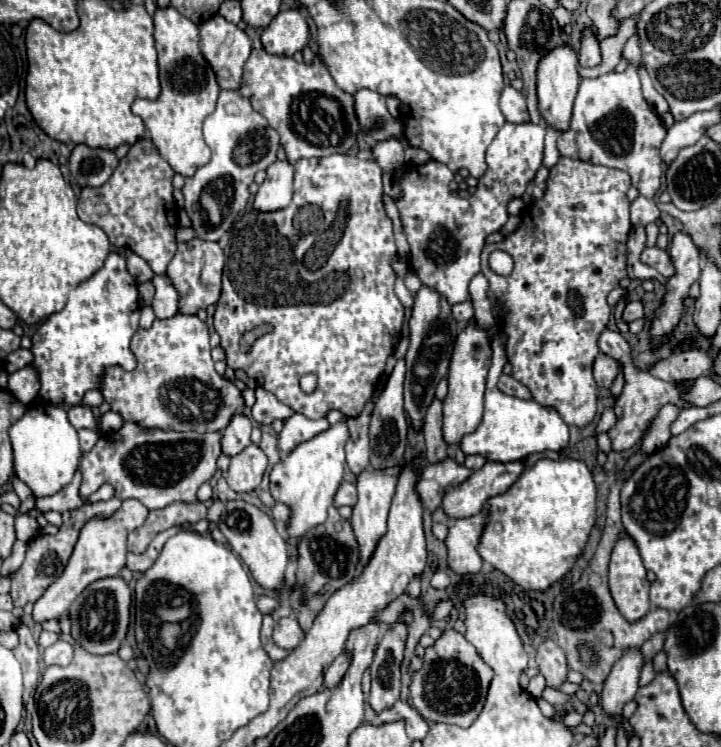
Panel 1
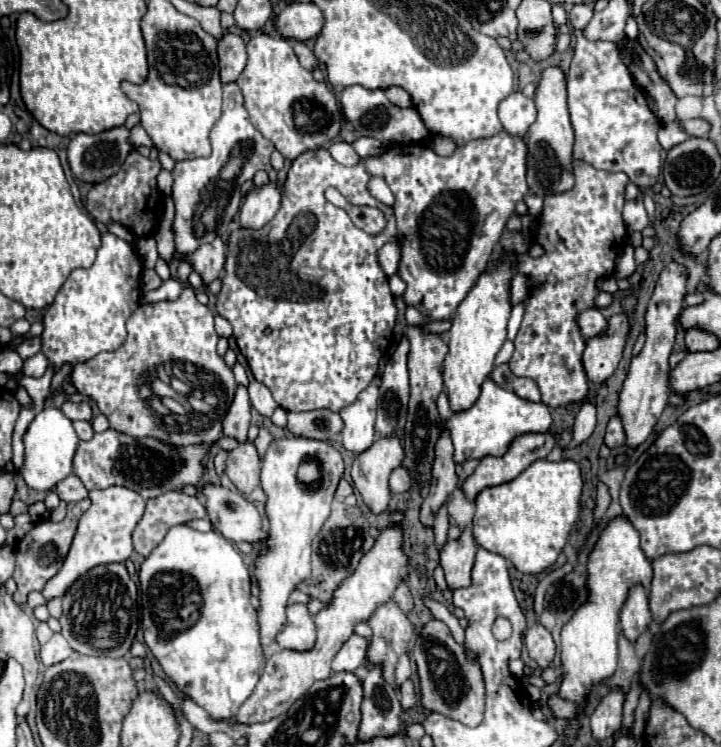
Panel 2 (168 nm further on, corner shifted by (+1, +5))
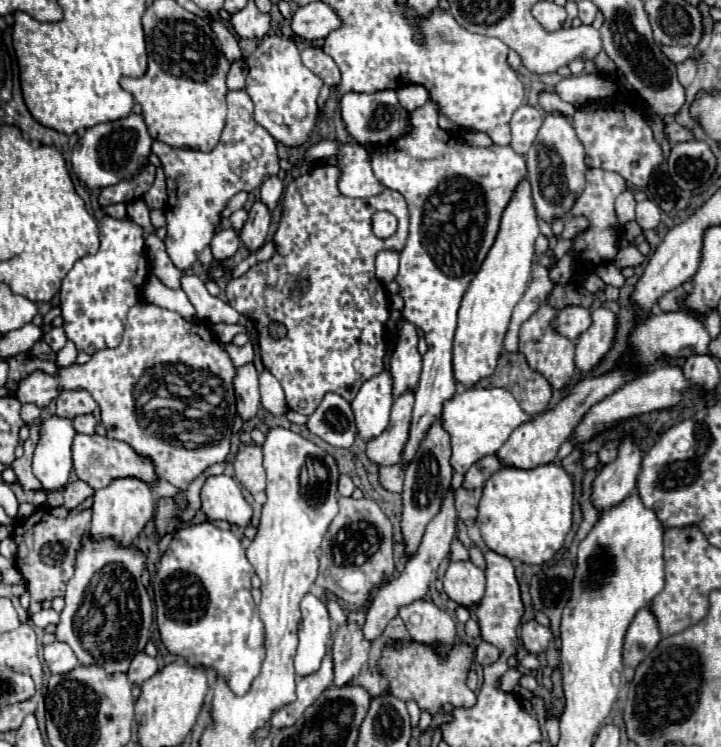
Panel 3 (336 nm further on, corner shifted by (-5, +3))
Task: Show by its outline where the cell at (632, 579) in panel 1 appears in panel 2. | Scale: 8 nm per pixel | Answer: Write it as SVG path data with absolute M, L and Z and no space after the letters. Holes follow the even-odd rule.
M633 585L627 593L627 601L619 613L621 629L629 641L635 641L649 625L651 611L649 611L649 595L643 585Z

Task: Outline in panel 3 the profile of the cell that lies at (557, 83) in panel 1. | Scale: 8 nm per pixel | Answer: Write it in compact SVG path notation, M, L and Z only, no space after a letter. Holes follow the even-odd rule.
M549 113L539 129L535 143L527 153L527 171L533 187L533 201L537 207L537 215L551 223L557 217L565 217L581 191L585 189L585 155L583 145L575 135L573 125L559 113Z

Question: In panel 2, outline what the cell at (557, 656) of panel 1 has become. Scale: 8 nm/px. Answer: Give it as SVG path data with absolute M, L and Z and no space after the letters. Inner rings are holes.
M533 625L531 629L527 629L527 635L525 635L525 647L529 651L529 657L533 661L537 661L539 669L547 669L553 659L555 659L555 641L551 637L551 633L541 625Z

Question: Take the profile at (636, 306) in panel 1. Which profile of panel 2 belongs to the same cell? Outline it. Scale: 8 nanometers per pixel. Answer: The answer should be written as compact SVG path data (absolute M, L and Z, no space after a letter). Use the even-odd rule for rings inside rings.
M619 313L609 319L609 327L603 335L587 341L587 347L583 351L583 367L589 381L605 383L613 375L623 355L627 331L629 319L625 313Z

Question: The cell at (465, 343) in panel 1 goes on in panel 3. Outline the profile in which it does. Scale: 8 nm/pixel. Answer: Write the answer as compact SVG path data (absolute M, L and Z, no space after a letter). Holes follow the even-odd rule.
M523 177L507 209L503 211L495 243L489 249L479 273L473 277L461 301L459 323L453 343L453 373L455 379L461 381L465 387L475 387L479 379L489 377L497 367L499 355L503 353L503 337L507 333L513 307L527 291L531 279L533 247L537 235L539 235L539 223L535 203L531 197L529 179Z

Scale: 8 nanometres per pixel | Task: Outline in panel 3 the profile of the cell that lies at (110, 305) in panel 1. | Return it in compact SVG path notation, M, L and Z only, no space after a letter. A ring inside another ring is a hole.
M105 215L99 219L101 247L93 255L81 257L63 279L61 317L65 319L63 329L79 351L93 355L99 349L117 347L123 337L127 311L139 303L139 291L145 283L149 269L145 259L145 237L141 225L131 217L113 219Z

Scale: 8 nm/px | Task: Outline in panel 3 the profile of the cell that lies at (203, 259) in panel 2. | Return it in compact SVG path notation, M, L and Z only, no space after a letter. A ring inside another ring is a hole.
M221 229L213 241L211 241L211 251L213 251L213 257L215 259L229 259L235 255L235 251L239 249L241 245L241 239L239 239L239 233L235 229Z

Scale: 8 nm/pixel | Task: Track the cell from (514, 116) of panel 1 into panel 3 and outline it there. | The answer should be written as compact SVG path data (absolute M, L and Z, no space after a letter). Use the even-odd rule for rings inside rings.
M521 105L513 117L511 117L511 147L513 151L517 151L519 155L527 155L529 147L533 145L537 131L543 123L543 115L531 107L531 105Z

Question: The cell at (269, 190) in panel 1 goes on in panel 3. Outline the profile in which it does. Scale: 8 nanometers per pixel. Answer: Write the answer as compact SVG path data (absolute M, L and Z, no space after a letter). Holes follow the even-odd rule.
M257 201L257 203L251 207L249 219L247 219L247 223L243 225L243 229L241 229L241 241L245 243L245 247L247 247L251 253L259 251L259 249L265 245L265 241L267 241L267 237L269 237L269 227L271 227L269 209L267 209L261 201Z

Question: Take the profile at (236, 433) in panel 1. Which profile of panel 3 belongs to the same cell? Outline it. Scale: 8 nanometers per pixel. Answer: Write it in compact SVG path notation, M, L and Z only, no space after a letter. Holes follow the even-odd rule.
M253 363L237 367L237 375L233 379L235 397L237 397L237 413L243 421L257 415L259 409L259 373Z

